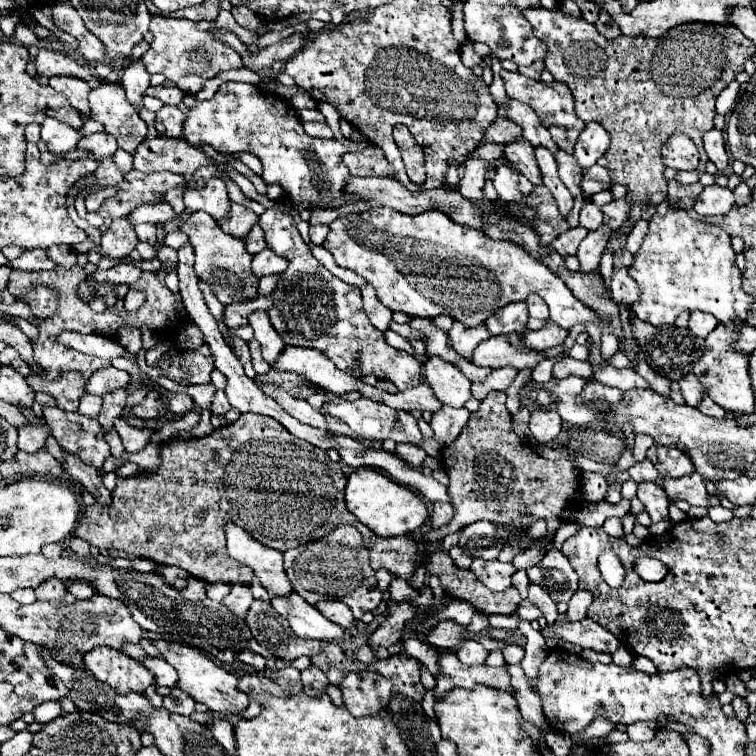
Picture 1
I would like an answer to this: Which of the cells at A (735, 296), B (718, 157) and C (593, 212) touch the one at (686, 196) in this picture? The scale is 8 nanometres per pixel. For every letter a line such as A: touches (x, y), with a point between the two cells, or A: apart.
A: touches (685, 210)
B: apart
C: apart

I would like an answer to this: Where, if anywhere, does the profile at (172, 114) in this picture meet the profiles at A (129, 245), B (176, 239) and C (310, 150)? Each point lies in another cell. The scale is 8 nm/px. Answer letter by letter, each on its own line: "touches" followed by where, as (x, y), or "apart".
A: apart
B: apart
C: touches (183, 125)

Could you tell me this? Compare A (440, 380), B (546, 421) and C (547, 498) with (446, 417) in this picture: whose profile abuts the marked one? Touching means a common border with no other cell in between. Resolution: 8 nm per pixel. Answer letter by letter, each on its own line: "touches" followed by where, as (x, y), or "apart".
A: touches (452, 406)
B: apart
C: touches (459, 433)

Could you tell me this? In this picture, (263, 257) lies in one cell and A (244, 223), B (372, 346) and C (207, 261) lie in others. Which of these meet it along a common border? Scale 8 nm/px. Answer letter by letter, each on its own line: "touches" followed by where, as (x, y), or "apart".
A: apart
B: touches (280, 257)
C: touches (251, 269)

